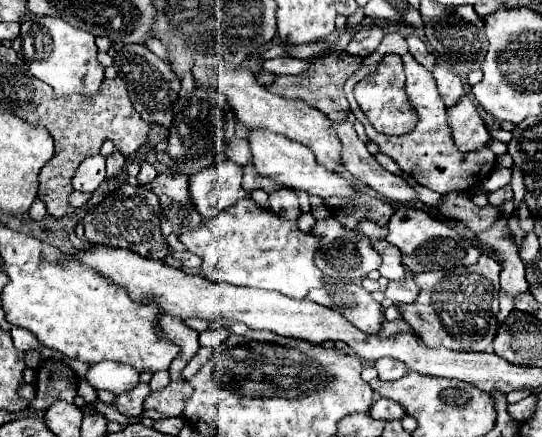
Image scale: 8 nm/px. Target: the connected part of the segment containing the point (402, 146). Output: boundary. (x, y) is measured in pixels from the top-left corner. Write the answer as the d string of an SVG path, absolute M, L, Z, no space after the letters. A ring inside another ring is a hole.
M388 33L388 35L382 37L378 49L374 53L370 53L368 57L364 57L362 67L346 81L344 93L348 97L352 113L366 127L366 135L378 145L380 153L390 155L400 165L400 169L404 173L408 173L410 177L414 177L420 185L424 185L424 187L428 187L436 193L448 193L448 191L456 191L456 189L466 191L466 189L478 187L492 173L492 169L496 165L496 155L487 146L484 146L481 150L472 151L472 153L462 153L454 145L452 133L450 133L448 121L446 121L446 117L448 117L446 115L446 105L444 105L444 101L442 101L442 97L436 89L436 81L434 81L430 71L426 71L418 61L414 61L414 57L408 53L406 39L400 33ZM386 53L398 53L402 57L404 67L406 67L406 93L408 93L408 99L412 101L414 109L420 115L420 123L416 125L416 129L408 135L402 135L402 137L378 137L378 131L370 125L366 115L360 111L360 107L354 99L354 93L352 93L352 89L358 81L362 81L364 77L368 77L370 73L376 71L376 65L380 63L380 59Z

